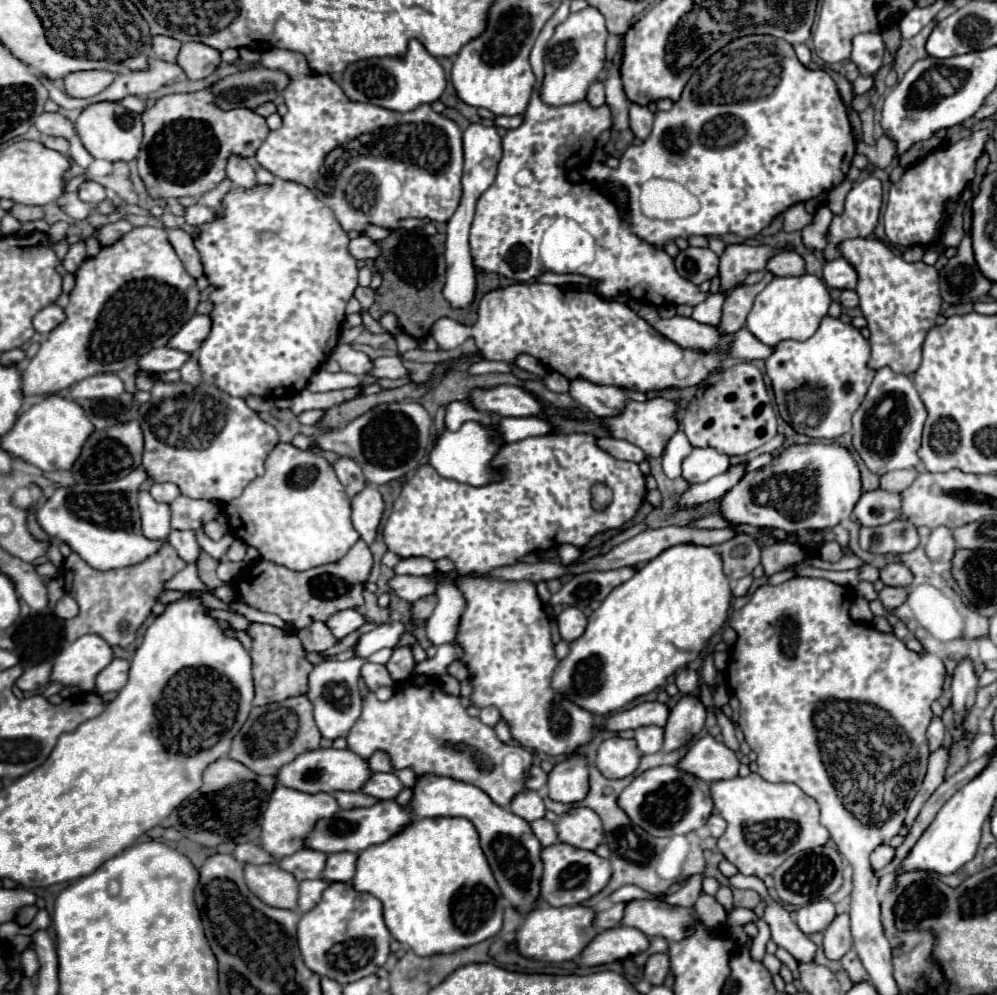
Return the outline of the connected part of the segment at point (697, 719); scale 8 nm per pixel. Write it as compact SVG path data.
M682 696L678 704L670 710L668 724L664 726L664 752L678 750L686 746L706 722L706 708L696 696Z

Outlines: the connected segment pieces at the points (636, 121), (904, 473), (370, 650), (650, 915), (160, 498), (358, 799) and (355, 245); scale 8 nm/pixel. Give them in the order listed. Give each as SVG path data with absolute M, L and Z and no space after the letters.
M630 106L630 128L636 134L636 138L646 138L652 130L652 122L654 122L654 112L648 106Z
M892 470L888 474L880 476L880 488L886 492L900 492L912 484L912 478L916 478L920 470Z
M390 622L390 624L382 624L378 626L376 630L364 634L356 646L356 656L360 658L366 658L382 648L394 648L400 638L404 636L406 632L406 624L404 622Z
M632 900L624 910L622 924L638 928L650 938L662 936L678 942L694 934L698 914L694 908L670 906L660 900Z
M152 484L150 488L150 494L156 502L174 502L178 496L180 496L180 490L176 484Z
M334 792L332 796L338 800L340 808L344 808L344 810L362 808L362 806L372 806L374 802L378 802L376 798L372 798L372 796L364 794L364 792Z
M356 236L348 244L348 252L356 260L374 260L378 256L378 246L374 240L370 240L366 236Z

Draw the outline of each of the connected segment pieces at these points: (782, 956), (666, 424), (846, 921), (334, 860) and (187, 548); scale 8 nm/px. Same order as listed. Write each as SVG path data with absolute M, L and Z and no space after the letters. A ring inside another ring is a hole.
M778 947L778 949L776 950L775 955L783 964L785 964L789 968L789 970L793 974L793 977L795 979L799 979L800 975L795 958L789 952L780 947Z
M654 396L646 402L634 402L628 400L624 410L618 416L610 416L610 418L602 418L602 428L612 436L612 438L622 438L628 440L632 444L636 444L638 448L644 450L646 458L658 458L662 456L668 440L676 434L678 430L678 422L676 422L676 412L678 412L678 404L672 400L666 400L662 396Z
M846 912L838 914L832 924L824 930L824 952L830 960L840 960L852 946L850 916Z
M336 852L328 858L324 868L324 878L330 882L350 882L356 872L356 852Z
M172 530L168 534L168 542L176 548L176 552L180 554L180 558L184 558L184 562L194 562L200 554L200 546L196 542L196 536L192 530Z

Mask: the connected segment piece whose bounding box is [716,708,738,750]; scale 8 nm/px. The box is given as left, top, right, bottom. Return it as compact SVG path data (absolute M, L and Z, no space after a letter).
M720 708L716 710L716 720L718 720L720 728L722 728L724 744L726 744L728 748L732 748L732 750L738 750L738 740L736 740L736 736L734 736L734 724L732 724L732 720L730 720L726 714L722 714Z

